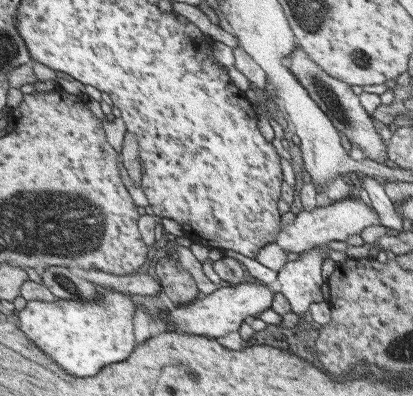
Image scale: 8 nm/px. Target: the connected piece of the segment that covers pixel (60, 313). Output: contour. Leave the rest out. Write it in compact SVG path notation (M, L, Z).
M98 286L101 295L96 300L65 300L55 302L28 301L25 308L16 312L19 328L39 344L63 370L73 376L97 376L105 366L123 362L134 354L137 347L133 316L137 304L125 292Z

